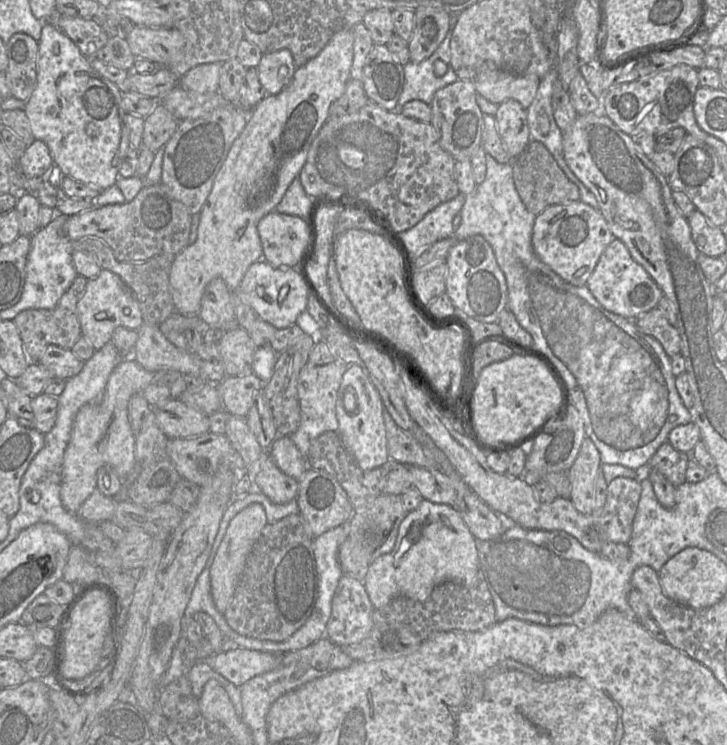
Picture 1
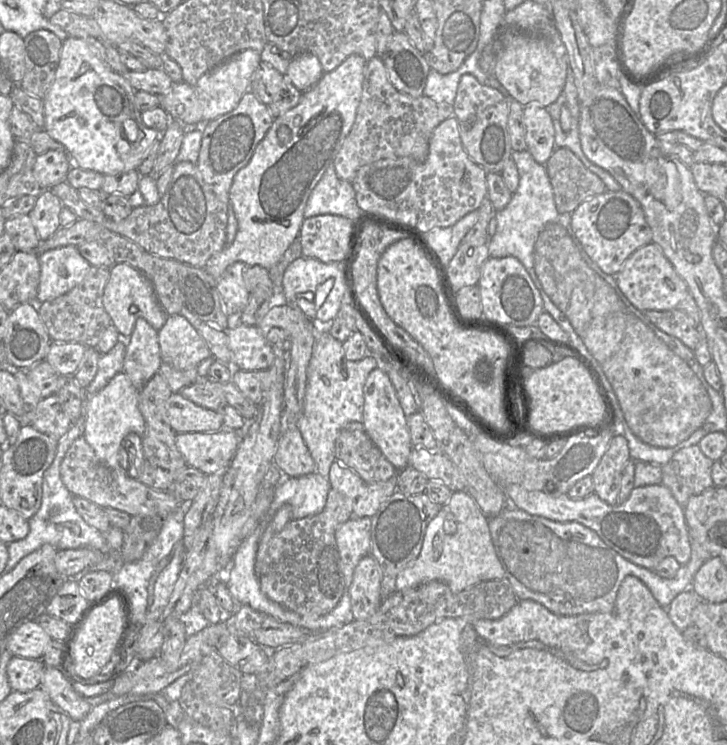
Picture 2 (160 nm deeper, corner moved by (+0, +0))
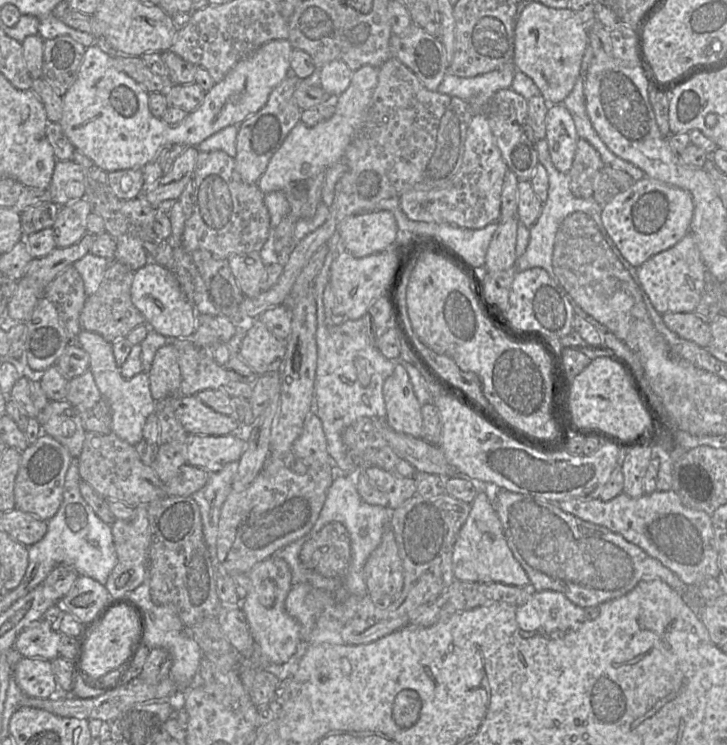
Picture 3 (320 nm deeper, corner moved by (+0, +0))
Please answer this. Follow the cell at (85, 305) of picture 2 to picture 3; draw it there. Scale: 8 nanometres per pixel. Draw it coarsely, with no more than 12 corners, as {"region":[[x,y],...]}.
{"region":[[112,260],[80,313],[108,342],[146,324],[131,300],[134,270]]}

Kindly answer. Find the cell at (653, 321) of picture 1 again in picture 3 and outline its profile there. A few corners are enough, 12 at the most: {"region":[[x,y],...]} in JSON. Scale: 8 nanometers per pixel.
{"region":[[694,312],[662,314],[678,336],[707,348],[711,327]]}

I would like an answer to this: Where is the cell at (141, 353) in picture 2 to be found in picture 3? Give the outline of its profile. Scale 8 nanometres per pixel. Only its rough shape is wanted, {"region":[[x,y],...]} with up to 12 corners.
{"region":[[171,342],[149,370],[156,401],[178,395],[181,372]]}

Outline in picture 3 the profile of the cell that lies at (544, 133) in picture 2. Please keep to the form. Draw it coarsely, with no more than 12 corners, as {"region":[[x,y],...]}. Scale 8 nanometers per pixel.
{"region":[[563,103],[551,105],[545,139],[553,165],[567,173],[579,140]]}

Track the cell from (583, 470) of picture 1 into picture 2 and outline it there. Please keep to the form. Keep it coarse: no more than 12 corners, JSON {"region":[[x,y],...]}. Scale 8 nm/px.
{"region":[[616,434],[592,473],[593,493],[611,506],[621,499],[631,460]]}

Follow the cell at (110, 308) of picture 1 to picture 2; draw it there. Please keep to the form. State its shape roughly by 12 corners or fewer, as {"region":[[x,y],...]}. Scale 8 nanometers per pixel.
{"region":[[114,264],[103,293],[126,340],[137,320],[159,331],[168,315],[152,283]]}

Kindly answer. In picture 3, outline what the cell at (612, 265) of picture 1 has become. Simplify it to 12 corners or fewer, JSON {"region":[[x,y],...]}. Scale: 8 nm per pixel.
{"region":[[690,233],[636,272],[661,315],[694,312],[706,291]]}

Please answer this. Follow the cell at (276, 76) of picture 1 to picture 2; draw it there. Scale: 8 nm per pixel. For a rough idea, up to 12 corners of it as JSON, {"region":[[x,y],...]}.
{"region":[[316,56],[292,58],[285,75],[302,92],[324,73]]}

